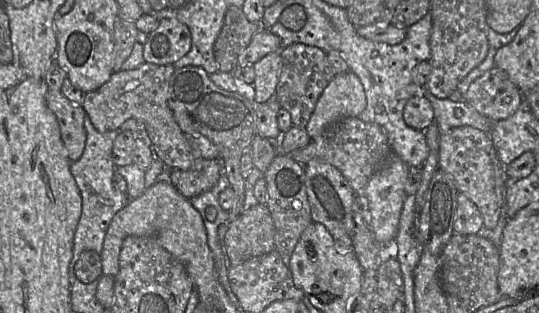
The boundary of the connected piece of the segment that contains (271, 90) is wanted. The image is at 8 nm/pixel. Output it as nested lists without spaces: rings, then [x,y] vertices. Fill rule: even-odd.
[[[272,52],[253,64],[255,79],[255,102],[264,103],[276,92],[282,71],[282,57],[279,52]]]

